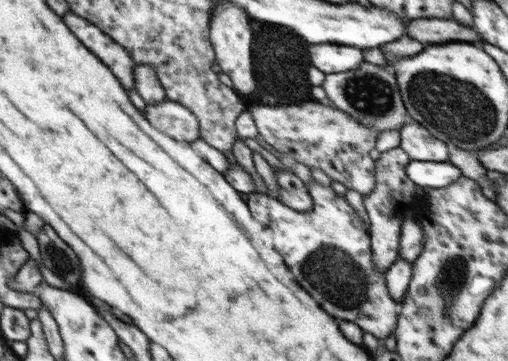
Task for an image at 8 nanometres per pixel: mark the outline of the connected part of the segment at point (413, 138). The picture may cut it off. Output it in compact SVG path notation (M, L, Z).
M417 123L403 124L399 129L400 149L414 161L446 163L449 152L443 141L431 137L424 127Z

